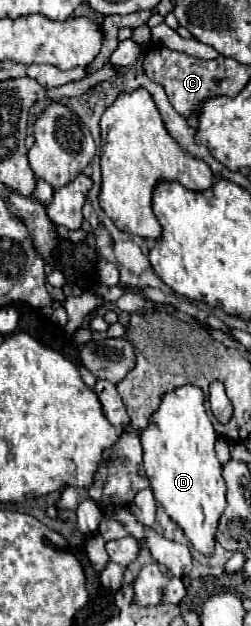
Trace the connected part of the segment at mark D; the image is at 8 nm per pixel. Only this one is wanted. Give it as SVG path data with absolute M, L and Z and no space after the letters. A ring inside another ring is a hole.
M186 384L164 392L160 406L150 416L150 424L140 432L140 442L154 498L184 530L194 548L210 556L214 550L214 530L226 508L226 484L222 464L216 458L216 432L204 408L202 388Z

